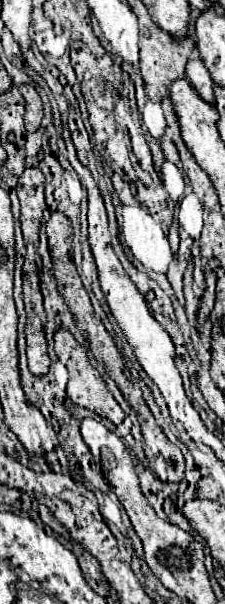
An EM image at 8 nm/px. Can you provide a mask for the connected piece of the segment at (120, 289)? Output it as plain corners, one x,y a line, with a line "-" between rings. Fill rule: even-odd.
26,45
26,49
24,49
24,57
26,57
28,65
30,65
36,73
40,73
40,75
44,77
44,81
48,83
48,87
52,89
52,93
54,93
56,99
58,99
60,113
62,113
62,125
64,125
64,133
62,133
62,137
64,137
66,147
68,147
68,159
70,159
70,165
72,165
72,167
76,169
76,173
80,175
82,183
86,185
88,195
88,241
90,241
90,249
92,249
92,255
94,255
94,261
96,261
96,267
98,267
100,287
102,287
102,293
104,293
106,301
108,301
110,313
112,313
114,319
118,321
118,327
124,331
128,343
132,345
138,363
140,363
142,369
150,375
150,379
158,385
158,389
160,389
164,401
168,403
170,417
176,419
176,411
180,411
180,413
184,413
184,417
182,417
184,421
200,421
198,411
196,411
196,409
192,407
192,403
186,399
184,387
180,385
180,383
182,383
182,375
180,375
180,371
178,371
178,367
176,367
176,351
174,351
174,343
172,343
170,335
168,335
168,333
164,331
164,327
152,317
152,313
150,313
148,307
146,307
144,297
138,293
136,285
130,281
130,277
128,277
126,271
122,269
122,263
118,261
118,257
116,257
114,251
112,251
112,245
110,245
110,233
108,233
108,217
106,217
106,207
104,207
102,195
100,195
98,185
96,185
96,181
92,179
90,171
78,161
78,157
76,157
76,149
74,149
72,139
70,139
70,131
68,131
68,127
66,127
66,115
64,115
64,113
66,113
66,111
64,111
64,109
66,109
66,97
64,97
64,93
62,93
62,85
60,85
58,79
52,77
52,73
50,73
46,67
42,67
42,65
38,63
38,59
32,55
32,51
30,51
28,45

